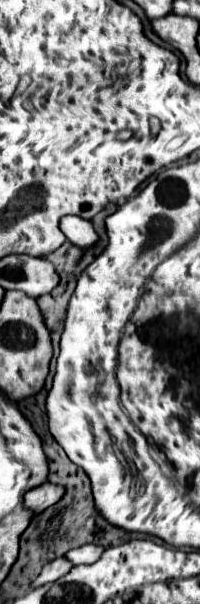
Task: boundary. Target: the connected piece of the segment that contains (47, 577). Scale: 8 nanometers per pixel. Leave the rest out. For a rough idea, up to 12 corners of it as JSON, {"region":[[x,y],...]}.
{"region":[[64,556],[42,568],[32,586],[56,582],[68,574],[74,564]]}

